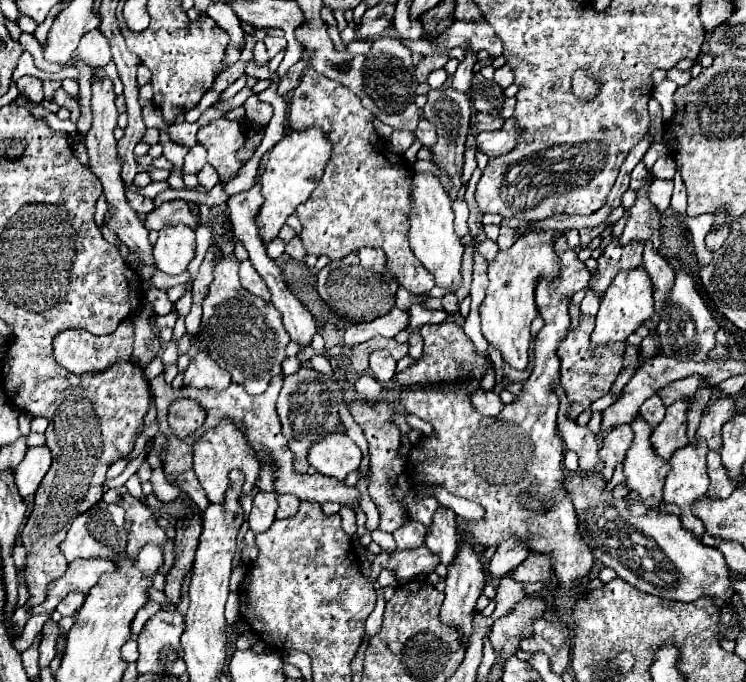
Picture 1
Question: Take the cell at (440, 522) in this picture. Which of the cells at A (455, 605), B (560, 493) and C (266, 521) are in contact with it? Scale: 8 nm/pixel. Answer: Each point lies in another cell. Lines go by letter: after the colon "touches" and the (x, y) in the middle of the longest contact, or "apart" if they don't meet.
A: touches (457, 553)
B: touches (456, 527)
C: apart

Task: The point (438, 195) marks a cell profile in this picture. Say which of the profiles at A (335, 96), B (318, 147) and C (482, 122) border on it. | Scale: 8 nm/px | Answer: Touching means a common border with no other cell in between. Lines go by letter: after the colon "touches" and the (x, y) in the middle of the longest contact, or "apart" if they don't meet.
A: touches (408, 234)
B: apart
C: apart

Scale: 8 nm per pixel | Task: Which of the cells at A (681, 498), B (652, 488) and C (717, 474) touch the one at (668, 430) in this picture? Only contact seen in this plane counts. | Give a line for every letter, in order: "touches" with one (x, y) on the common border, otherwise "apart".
A: touches (677, 449)
B: touches (655, 448)
C: apart

